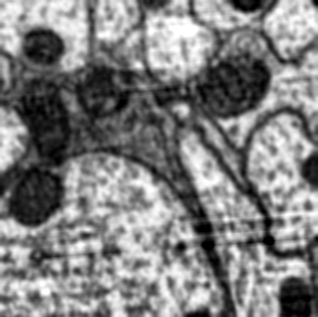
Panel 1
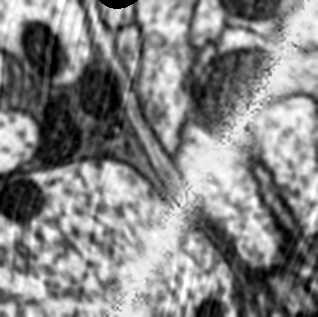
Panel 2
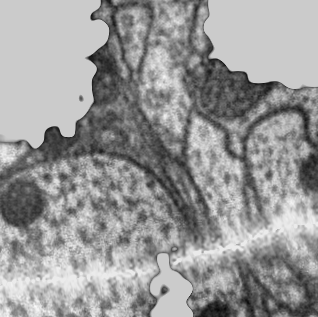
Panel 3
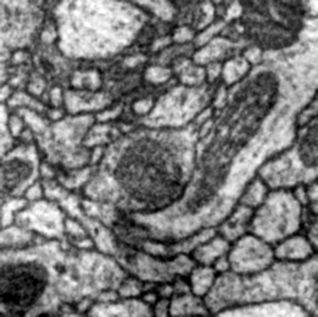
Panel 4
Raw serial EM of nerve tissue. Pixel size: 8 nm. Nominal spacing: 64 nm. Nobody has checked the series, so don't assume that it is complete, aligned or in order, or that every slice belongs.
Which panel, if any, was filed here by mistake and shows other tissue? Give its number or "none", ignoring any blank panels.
4

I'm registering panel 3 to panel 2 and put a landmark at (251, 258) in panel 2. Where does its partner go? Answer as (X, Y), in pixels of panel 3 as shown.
(258, 261)

